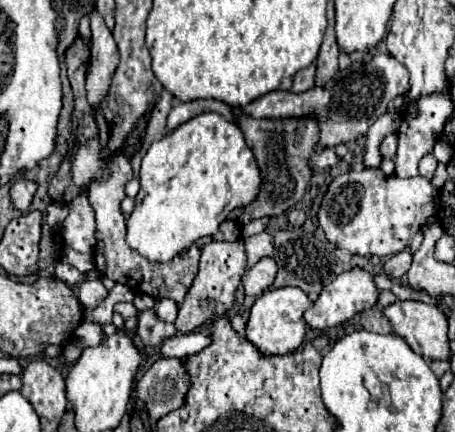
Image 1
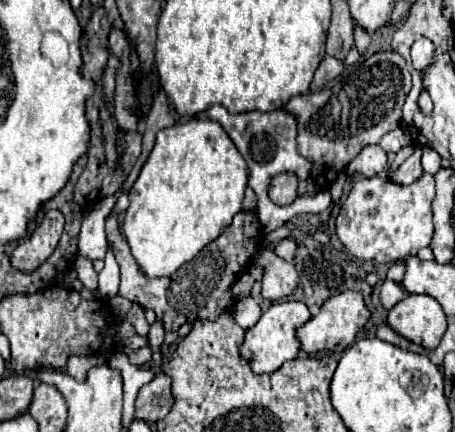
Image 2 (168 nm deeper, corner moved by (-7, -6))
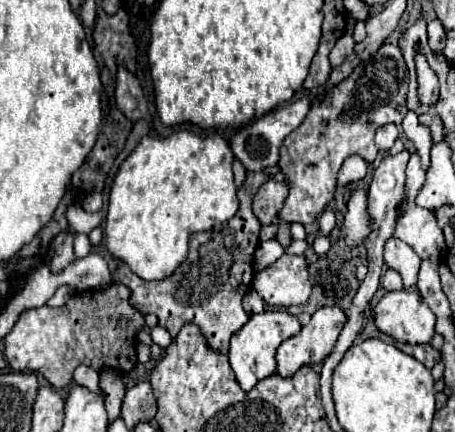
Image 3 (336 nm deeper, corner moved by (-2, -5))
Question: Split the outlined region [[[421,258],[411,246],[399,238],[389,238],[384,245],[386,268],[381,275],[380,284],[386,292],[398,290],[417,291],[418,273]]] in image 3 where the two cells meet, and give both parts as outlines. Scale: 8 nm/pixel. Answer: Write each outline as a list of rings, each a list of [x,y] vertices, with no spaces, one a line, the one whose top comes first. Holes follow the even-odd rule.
[[[389,238],[384,245],[384,262],[386,268],[398,271],[405,290],[417,291],[418,273],[421,258],[411,246],[407,246],[399,238]]]
[[[384,268],[384,273],[381,275],[380,284],[386,292],[394,292],[398,290],[404,290],[402,285],[402,279],[398,271],[391,270],[390,268]]]

